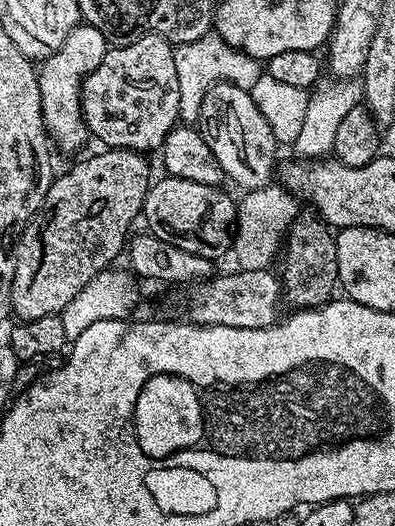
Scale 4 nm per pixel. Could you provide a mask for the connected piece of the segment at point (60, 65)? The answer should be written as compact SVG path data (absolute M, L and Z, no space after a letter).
M82 22L75 29L71 29L71 33L67 33L60 50L40 64L37 80L42 91L41 108L45 110L43 121L48 125L47 135L50 140L60 137L61 127L53 123L52 112L47 110L50 110L49 107L69 107L70 113L75 117L81 115L81 84L101 64L106 50L107 40L103 32L89 23Z

